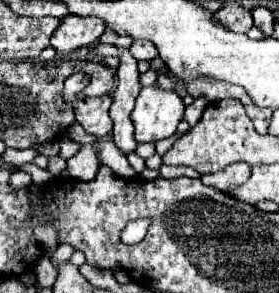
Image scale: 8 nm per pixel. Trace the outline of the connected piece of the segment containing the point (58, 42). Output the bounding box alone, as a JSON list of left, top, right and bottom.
[50,16,106,54]

